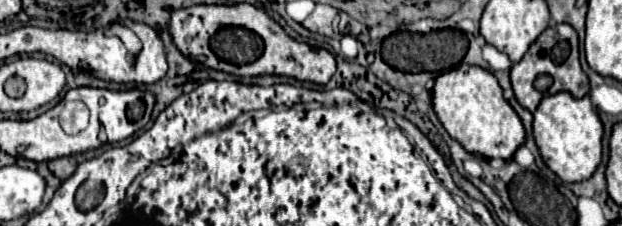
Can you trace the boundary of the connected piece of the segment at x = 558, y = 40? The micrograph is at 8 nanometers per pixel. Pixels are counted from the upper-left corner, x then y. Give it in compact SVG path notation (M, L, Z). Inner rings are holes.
M553 25L553 27L547 27L537 39L535 43L529 47L529 51L523 55L523 59L519 63L515 63L511 67L511 85L513 85L513 91L515 91L515 97L517 101L529 109L531 113L537 109L539 101L545 97L545 95L553 95L553 93L559 93L559 91L567 91L571 93L573 97L581 99L589 93L589 79L587 75L583 73L581 69L581 63L579 63L579 41L577 41L577 33L571 25ZM539 75L547 75L551 77L551 85L547 91L539 91L535 81Z

